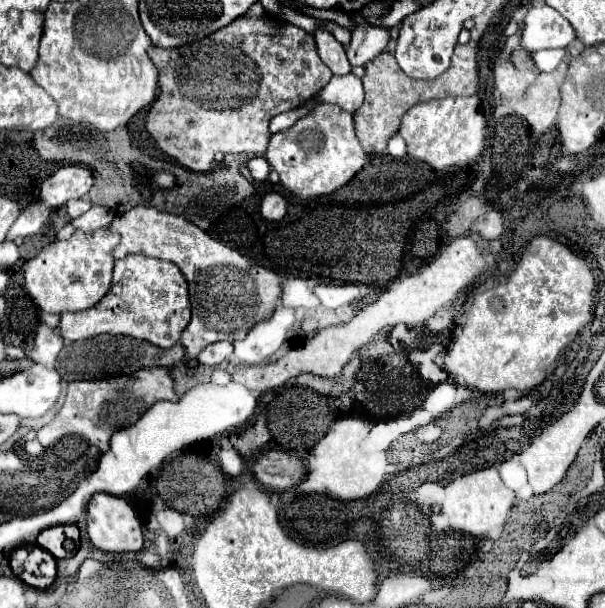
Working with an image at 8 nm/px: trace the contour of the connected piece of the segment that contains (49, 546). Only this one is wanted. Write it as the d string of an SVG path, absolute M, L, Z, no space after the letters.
M77 525L49 527L37 539L39 547L49 551L55 559L69 559L79 549L79 529Z

